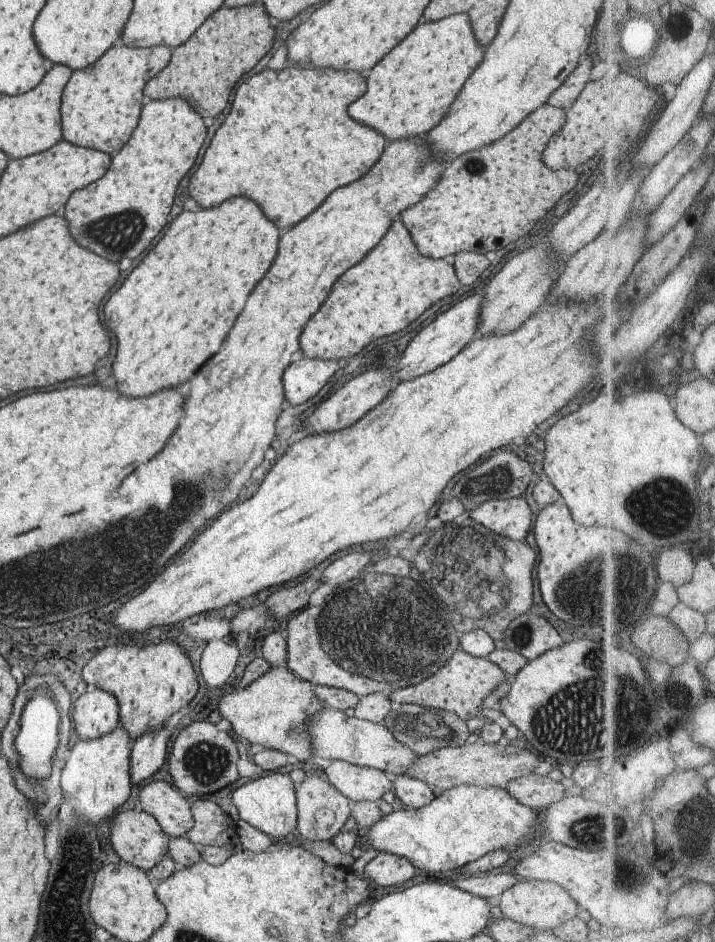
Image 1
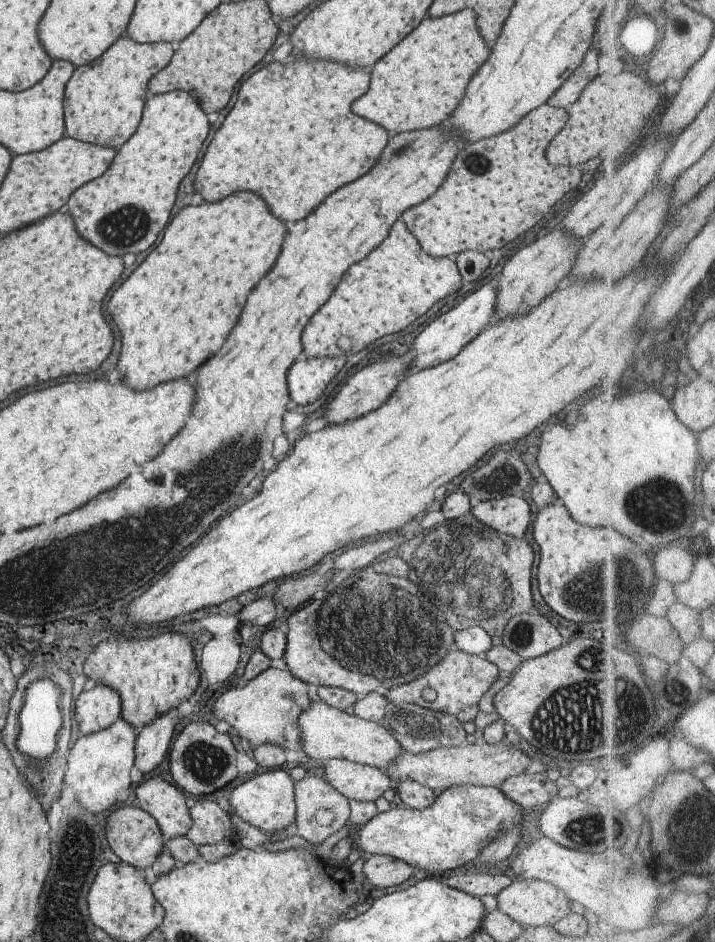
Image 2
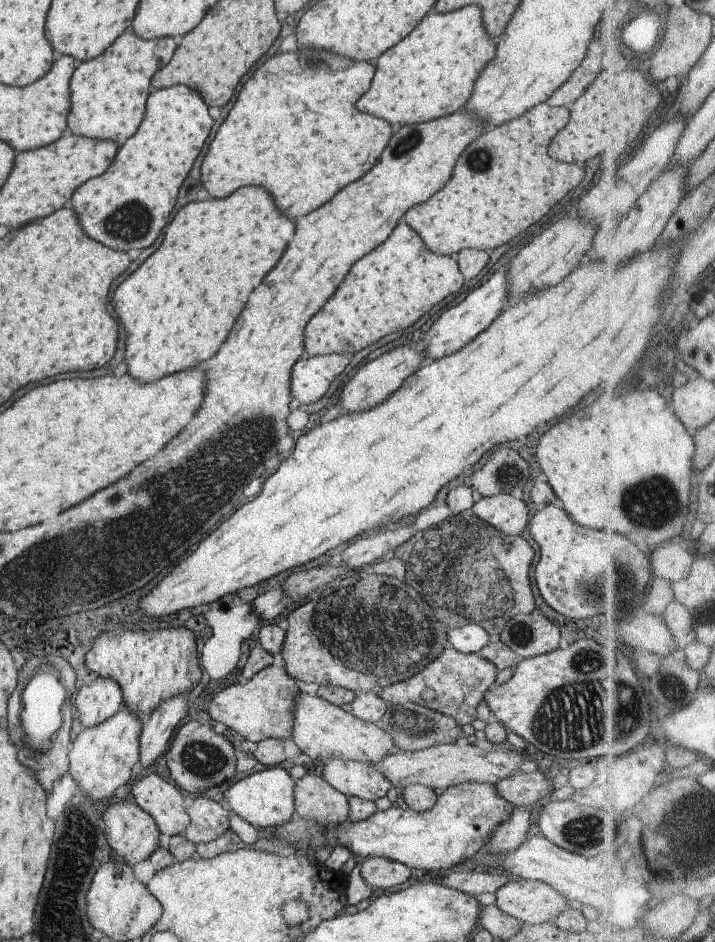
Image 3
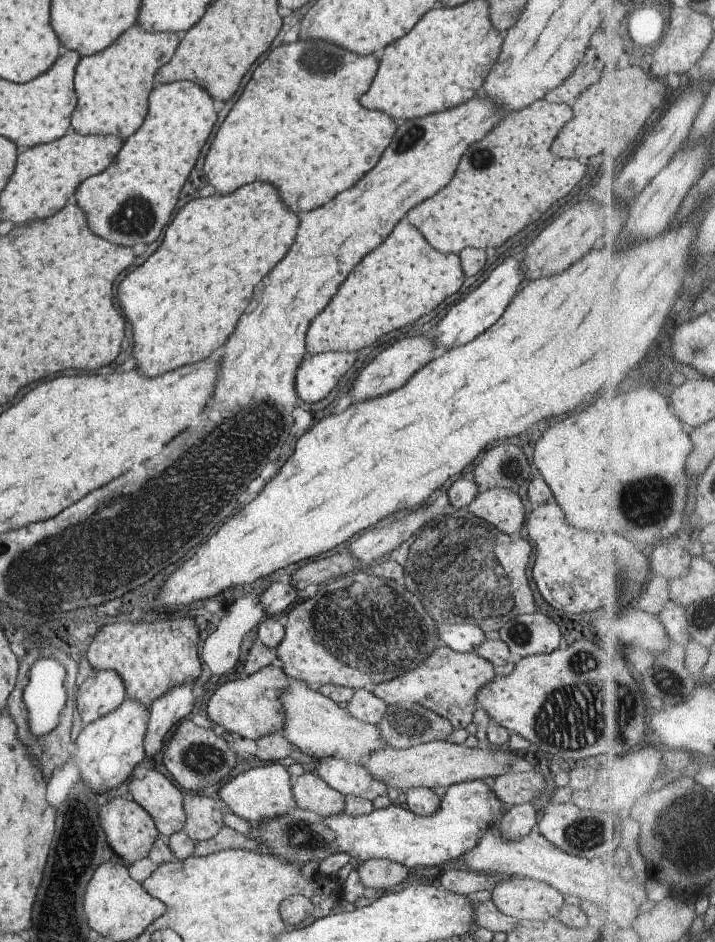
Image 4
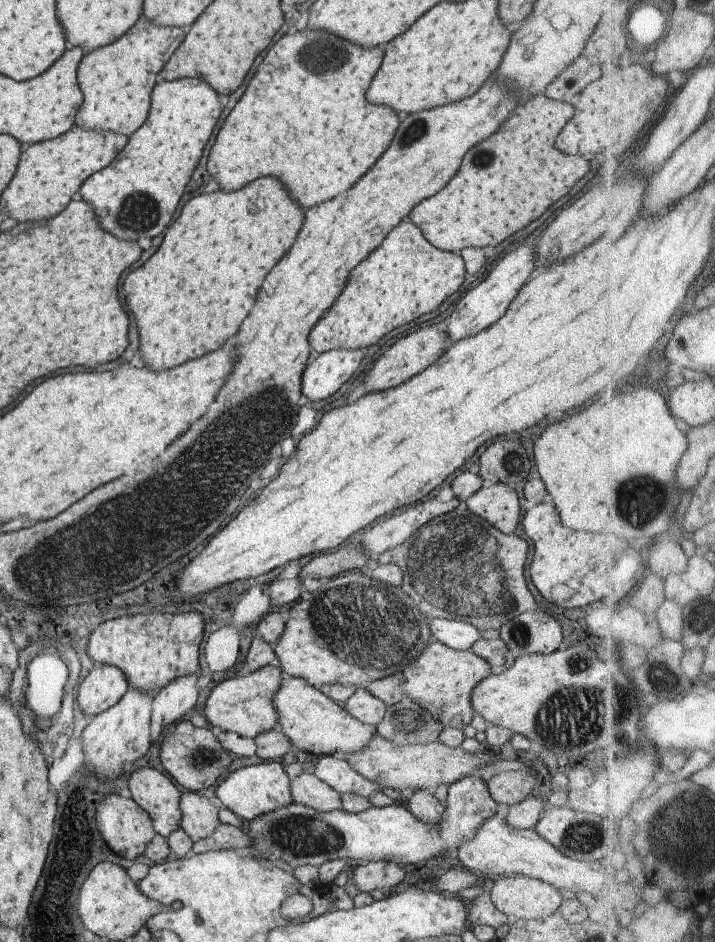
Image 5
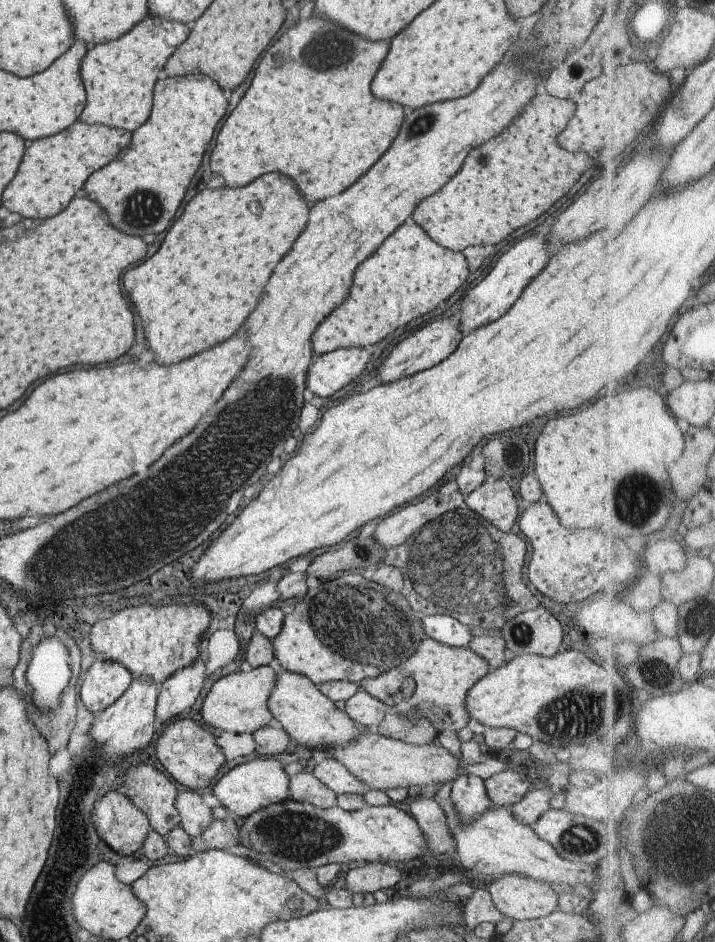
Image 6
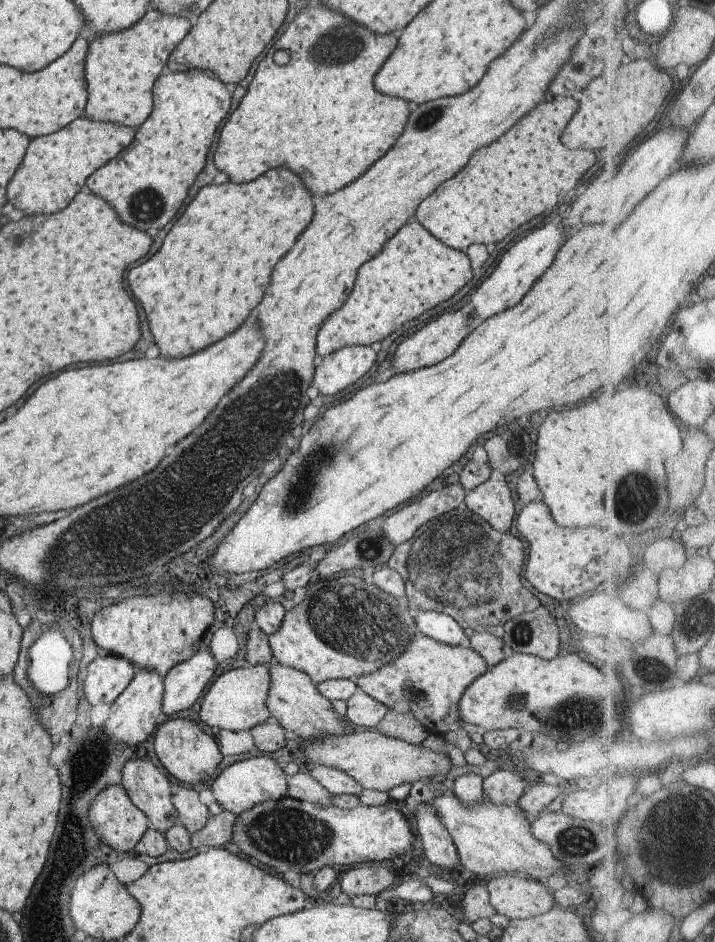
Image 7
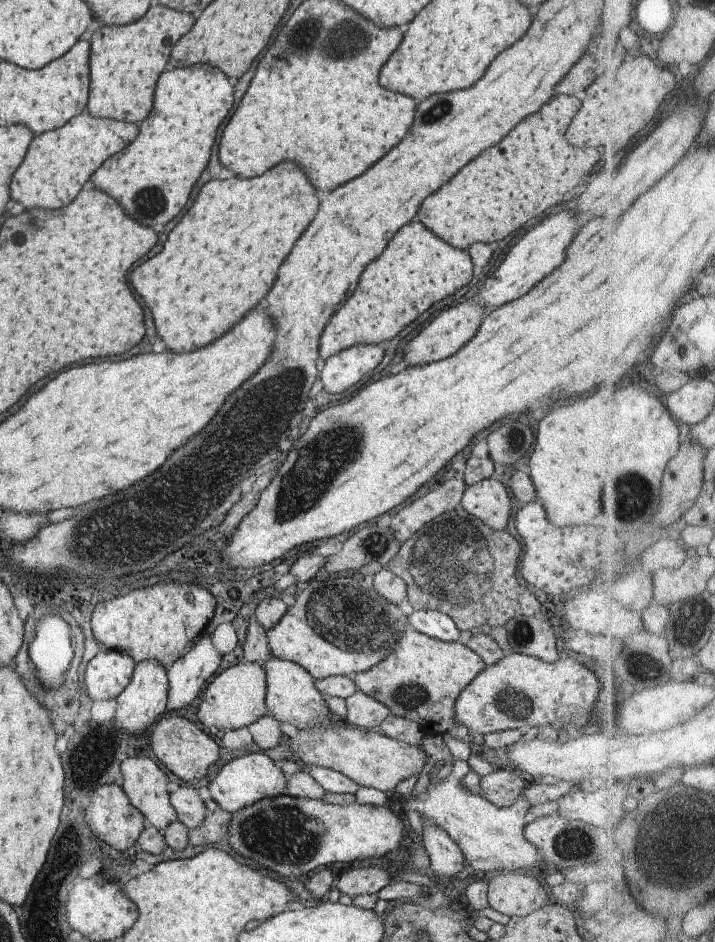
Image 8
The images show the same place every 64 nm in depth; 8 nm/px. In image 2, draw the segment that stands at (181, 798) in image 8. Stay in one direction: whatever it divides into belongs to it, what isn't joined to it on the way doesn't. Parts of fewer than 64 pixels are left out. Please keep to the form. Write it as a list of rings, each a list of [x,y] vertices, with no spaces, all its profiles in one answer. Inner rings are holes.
[[[202,796],[191,800],[189,807],[193,824],[187,837],[198,847],[213,845],[235,836],[231,816],[219,803]]]

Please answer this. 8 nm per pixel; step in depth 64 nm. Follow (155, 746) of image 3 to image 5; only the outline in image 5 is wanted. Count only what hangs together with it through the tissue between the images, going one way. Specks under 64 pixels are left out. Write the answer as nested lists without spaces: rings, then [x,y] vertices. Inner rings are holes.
[[[199,672],[174,678],[166,684],[155,696],[152,702],[152,742],[156,742],[164,733],[165,726],[174,726],[176,720],[181,720],[192,711],[202,688]]]

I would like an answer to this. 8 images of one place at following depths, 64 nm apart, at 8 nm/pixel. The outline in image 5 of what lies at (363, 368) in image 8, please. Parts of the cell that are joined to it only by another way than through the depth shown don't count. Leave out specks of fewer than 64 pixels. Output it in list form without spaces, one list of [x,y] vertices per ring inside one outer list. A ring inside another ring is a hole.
[[[333,349],[318,354],[302,372],[302,395],[310,401],[330,398],[358,372],[365,350]]]

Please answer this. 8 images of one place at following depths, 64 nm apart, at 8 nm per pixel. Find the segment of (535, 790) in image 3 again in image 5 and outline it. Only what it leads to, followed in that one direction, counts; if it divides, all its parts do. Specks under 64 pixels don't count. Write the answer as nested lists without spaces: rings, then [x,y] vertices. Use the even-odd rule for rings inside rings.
[[[526,771],[501,772],[487,783],[490,796],[498,804],[519,804],[532,795],[536,778]]]

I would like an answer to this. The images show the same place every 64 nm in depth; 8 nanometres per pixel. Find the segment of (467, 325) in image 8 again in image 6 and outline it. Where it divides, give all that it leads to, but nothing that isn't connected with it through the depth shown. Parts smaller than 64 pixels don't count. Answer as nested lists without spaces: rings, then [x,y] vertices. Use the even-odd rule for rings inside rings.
[[[456,316],[440,319],[432,324],[422,326],[415,334],[410,334],[408,338],[400,340],[400,344],[396,344],[392,348],[392,352],[388,354],[388,358],[382,362],[380,370],[378,370],[378,378],[380,382],[394,382],[400,380],[402,376],[412,376],[416,372],[422,372],[426,368],[432,368],[434,364],[440,364],[446,356],[450,356],[454,352],[454,348],[460,342],[460,322]]]

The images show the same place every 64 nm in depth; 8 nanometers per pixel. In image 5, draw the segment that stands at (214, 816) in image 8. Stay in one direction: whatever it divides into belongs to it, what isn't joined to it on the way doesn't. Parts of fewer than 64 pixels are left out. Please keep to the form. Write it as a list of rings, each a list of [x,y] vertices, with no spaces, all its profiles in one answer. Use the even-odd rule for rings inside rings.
[[[221,823],[216,826],[212,836],[202,838],[193,844],[193,854],[203,854],[204,852],[220,851],[223,849],[235,849],[250,847],[250,840],[246,836],[246,829],[232,824]]]

